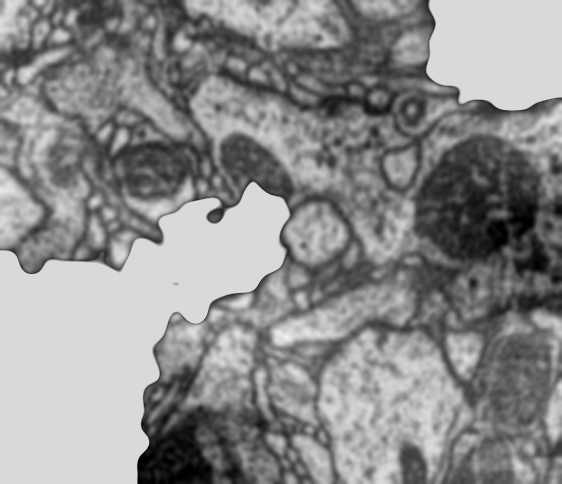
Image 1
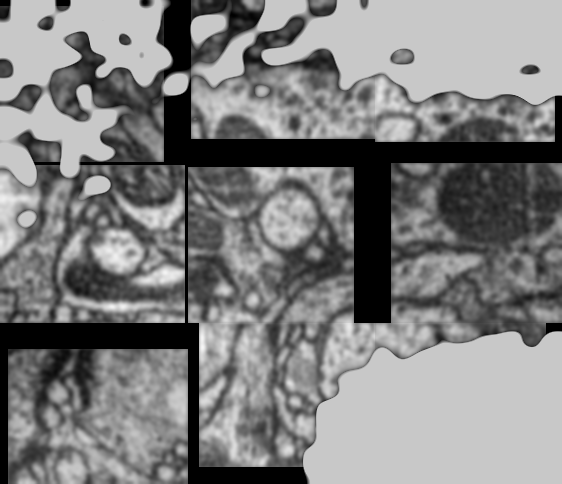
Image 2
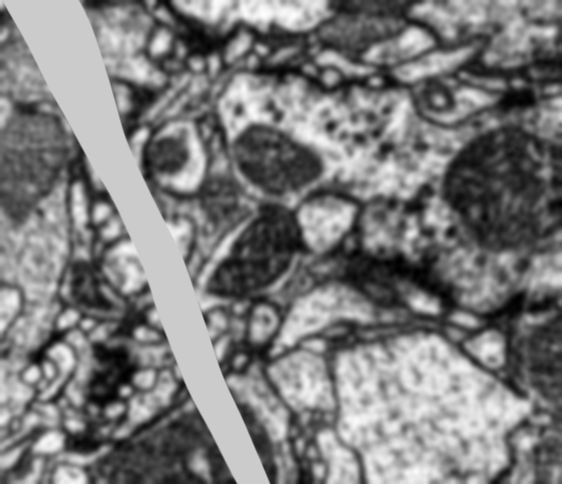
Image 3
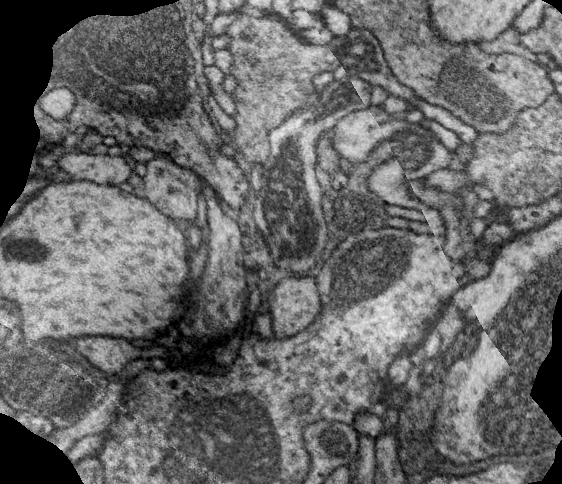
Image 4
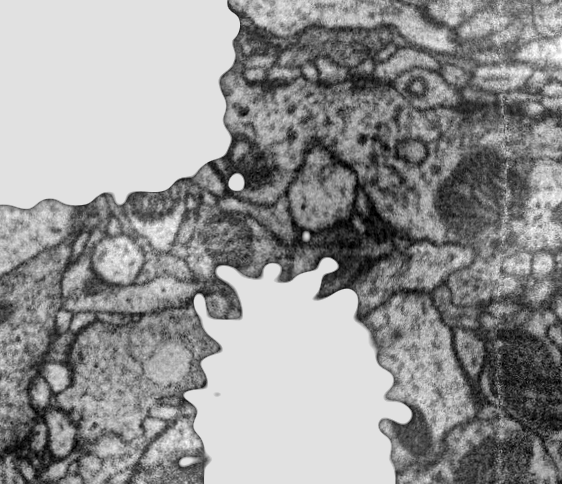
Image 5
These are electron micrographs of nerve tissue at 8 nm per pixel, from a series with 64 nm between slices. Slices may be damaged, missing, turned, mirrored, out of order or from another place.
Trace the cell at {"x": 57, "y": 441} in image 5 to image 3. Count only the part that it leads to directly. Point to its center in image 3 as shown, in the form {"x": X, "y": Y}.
{"x": 69, "y": 481}

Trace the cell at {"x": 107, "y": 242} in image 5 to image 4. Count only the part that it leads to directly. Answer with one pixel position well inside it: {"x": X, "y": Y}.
{"x": 357, "y": 135}

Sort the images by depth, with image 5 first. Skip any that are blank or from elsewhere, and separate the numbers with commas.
5, 2, 1, 4, 3

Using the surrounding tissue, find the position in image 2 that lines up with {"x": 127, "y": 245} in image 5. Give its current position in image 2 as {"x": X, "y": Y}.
{"x": 120, "y": 238}

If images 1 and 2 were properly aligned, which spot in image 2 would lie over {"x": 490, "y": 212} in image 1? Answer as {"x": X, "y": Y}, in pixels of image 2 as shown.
{"x": 515, "y": 212}

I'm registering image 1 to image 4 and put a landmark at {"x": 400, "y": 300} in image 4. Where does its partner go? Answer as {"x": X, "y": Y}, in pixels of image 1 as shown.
{"x": 266, "y": 129}

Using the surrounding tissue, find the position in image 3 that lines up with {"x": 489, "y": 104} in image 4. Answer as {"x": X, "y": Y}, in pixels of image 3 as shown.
{"x": 33, "y": 135}

